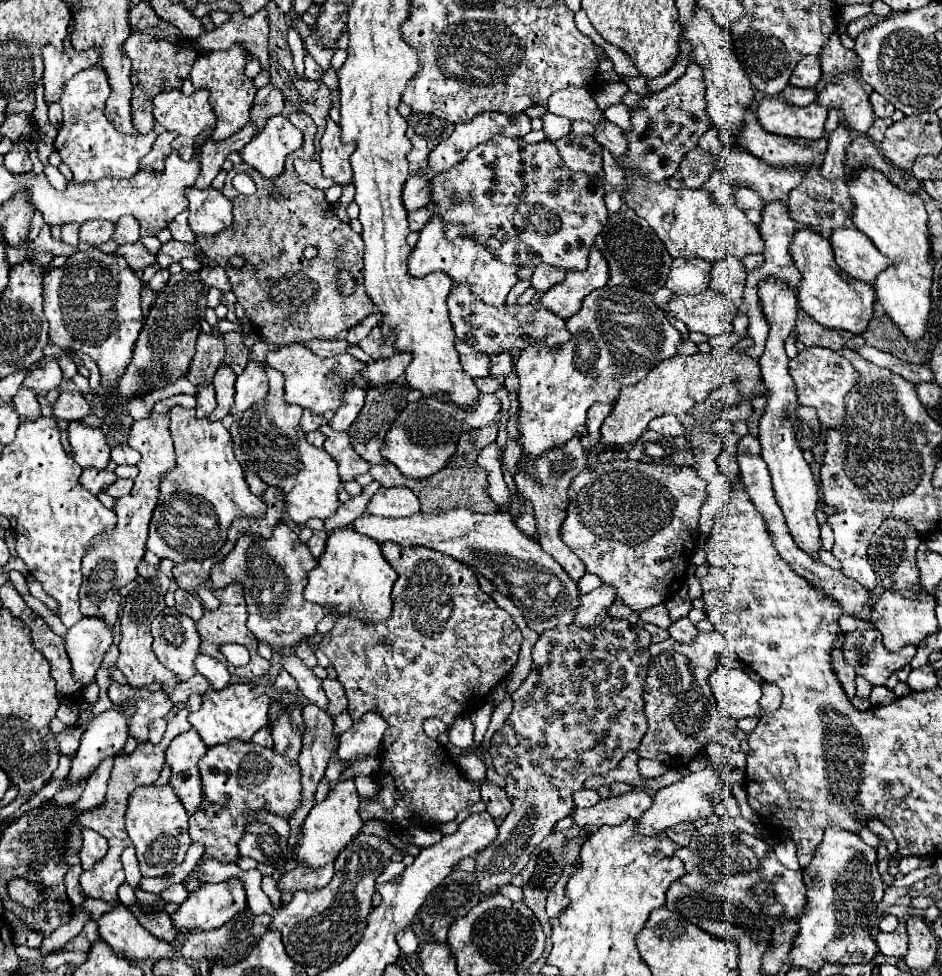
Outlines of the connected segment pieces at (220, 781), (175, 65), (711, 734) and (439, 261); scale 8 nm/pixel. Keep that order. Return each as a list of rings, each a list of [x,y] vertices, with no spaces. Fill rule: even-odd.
[[[229,741],[223,745],[215,745],[207,749],[203,761],[201,761],[201,781],[205,791],[203,809],[199,813],[189,817],[189,833],[193,841],[201,841],[205,845],[205,853],[219,859],[221,863],[235,863],[239,857],[237,841],[243,835],[243,829],[247,823],[253,821],[253,813],[257,809],[269,809],[281,817],[289,817],[301,803],[301,773],[297,765],[291,765],[291,761],[283,759],[273,749],[263,749],[255,743],[243,743],[243,741]]]
[[[131,31],[127,41],[121,45],[125,55],[131,59],[131,85],[133,85],[133,97],[131,97],[131,117],[133,125],[139,133],[151,133],[153,131],[153,99],[159,93],[167,93],[171,89],[181,89],[183,81],[189,77],[189,71],[199,55],[195,43],[191,39],[177,39],[177,41],[165,41],[155,39],[147,33]]]
[[[719,631],[699,633],[691,643],[667,639],[649,647],[651,663],[645,679],[645,717],[649,729],[635,749],[643,759],[657,759],[669,769],[687,767],[693,757],[699,757],[709,743],[719,741],[723,717],[715,705],[715,697],[707,685],[707,677],[717,669],[719,657],[733,655],[735,641]]]
[[[433,213],[431,221],[423,227],[423,231],[419,235],[417,247],[413,249],[413,253],[409,257],[407,273],[411,277],[425,277],[433,271],[443,271],[451,277],[453,285],[467,283],[471,293],[479,301],[501,307],[505,303],[505,297],[511,291],[511,287],[519,281],[517,269],[519,269],[517,265],[503,265],[501,261],[491,257],[491,253],[487,253],[487,249],[483,249],[481,245],[475,245],[475,241],[471,241],[471,237],[463,237],[463,241],[447,241],[443,237],[443,221],[439,221]]]

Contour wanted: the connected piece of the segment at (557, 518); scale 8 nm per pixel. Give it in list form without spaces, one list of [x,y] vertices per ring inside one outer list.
[[[573,437],[571,441],[567,441],[567,445],[563,449],[559,449],[559,453],[547,453],[547,457],[543,457],[543,461],[535,461],[535,473],[539,473],[539,479],[543,481],[543,485],[535,485],[535,481],[527,481],[527,477],[523,477],[523,473],[515,475],[519,493],[529,499],[533,503],[535,509],[535,521],[537,521],[537,533],[539,533],[539,545],[545,553],[549,553],[565,571],[567,575],[577,583],[583,575],[585,575],[585,563],[559,539],[559,529],[561,523],[565,521],[565,511],[567,511],[567,487],[571,483],[571,479],[581,473],[587,467],[587,455],[583,445],[579,443],[579,437]]]

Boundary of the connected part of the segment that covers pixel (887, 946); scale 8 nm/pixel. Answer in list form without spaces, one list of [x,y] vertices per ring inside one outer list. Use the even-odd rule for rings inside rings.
[[[903,921],[899,923],[899,927],[891,933],[879,933],[875,937],[879,953],[887,955],[887,957],[905,957],[907,955],[907,931]]]

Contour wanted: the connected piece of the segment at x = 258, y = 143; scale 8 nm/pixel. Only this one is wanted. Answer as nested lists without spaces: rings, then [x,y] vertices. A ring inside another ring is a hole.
[[[275,115],[259,131],[259,135],[245,145],[241,157],[265,179],[277,179],[283,175],[285,157],[299,149],[299,145],[303,145],[303,135],[299,129],[283,115]]]

